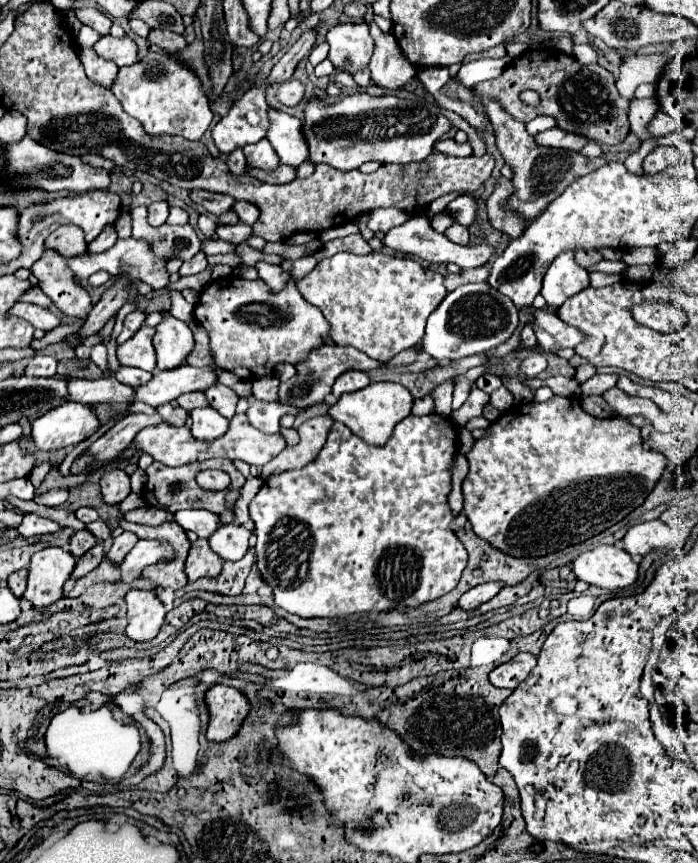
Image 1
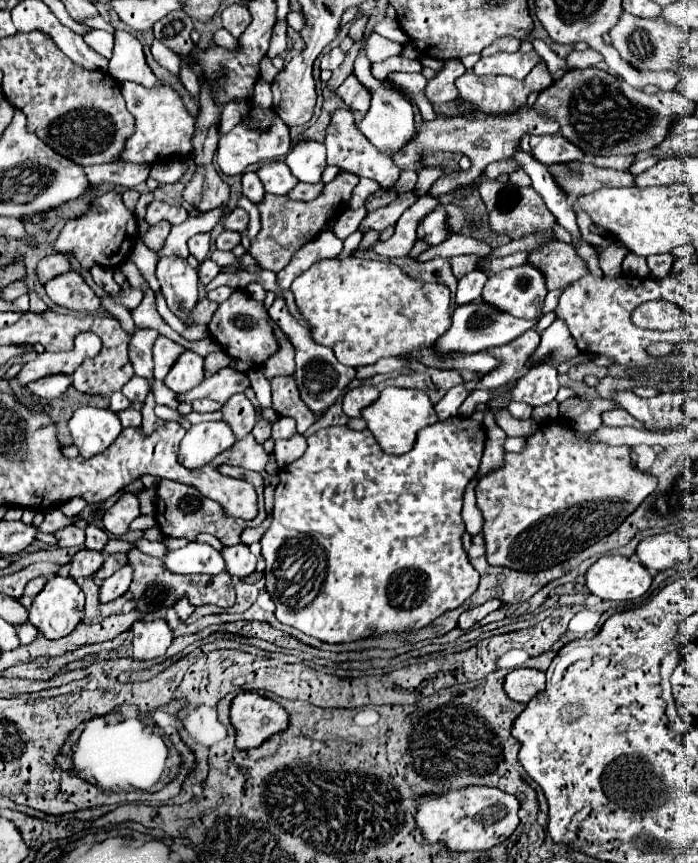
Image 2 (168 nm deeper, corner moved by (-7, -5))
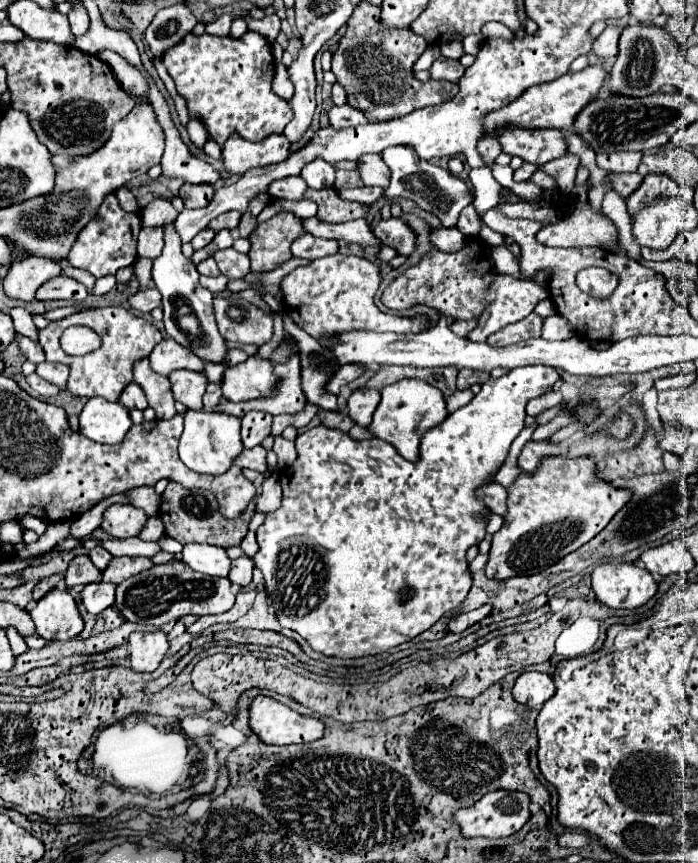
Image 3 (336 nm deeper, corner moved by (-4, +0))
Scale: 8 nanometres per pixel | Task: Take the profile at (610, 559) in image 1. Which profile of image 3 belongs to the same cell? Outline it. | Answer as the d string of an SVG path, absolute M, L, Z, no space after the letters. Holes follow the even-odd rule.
M598 564L592 572L592 590L610 608L638 608L654 596L656 582L636 564Z

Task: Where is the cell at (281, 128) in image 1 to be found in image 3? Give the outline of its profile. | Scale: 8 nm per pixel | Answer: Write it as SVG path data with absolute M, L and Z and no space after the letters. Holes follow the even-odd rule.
M316 158L304 166L300 176L306 180L310 188L330 188L334 184L334 168L324 162L322 158Z

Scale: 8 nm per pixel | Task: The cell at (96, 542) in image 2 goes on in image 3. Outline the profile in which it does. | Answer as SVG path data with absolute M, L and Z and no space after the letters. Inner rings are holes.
M98 546L98 548L90 550L90 558L92 558L92 562L94 562L94 566L96 566L98 570L104 570L104 566L108 566L112 554L110 554L108 550L104 550L102 546Z

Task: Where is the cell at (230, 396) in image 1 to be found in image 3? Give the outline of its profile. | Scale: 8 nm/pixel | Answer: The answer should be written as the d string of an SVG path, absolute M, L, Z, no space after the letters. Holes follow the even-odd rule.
M246 412L242 416L242 444L246 448L252 448L256 444L260 444L268 434L270 434L270 424L272 424L272 416L264 414L264 412Z

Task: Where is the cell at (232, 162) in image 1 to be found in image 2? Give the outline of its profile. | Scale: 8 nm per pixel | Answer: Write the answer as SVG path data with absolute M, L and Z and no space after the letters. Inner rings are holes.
M245 173L243 175L243 195L251 201L251 203L259 203L263 201L263 195L265 195L265 189L263 189L263 183L261 179L255 175L255 173Z

